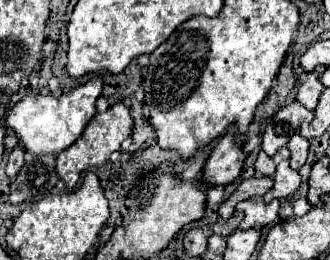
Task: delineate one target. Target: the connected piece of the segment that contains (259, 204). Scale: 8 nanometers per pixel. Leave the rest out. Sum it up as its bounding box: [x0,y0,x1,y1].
[236,196,280,230]

